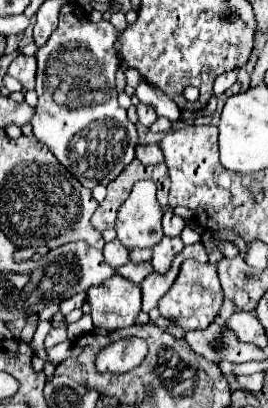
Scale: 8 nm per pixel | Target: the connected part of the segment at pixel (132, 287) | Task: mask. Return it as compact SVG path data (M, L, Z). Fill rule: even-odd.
M115 275L87 291L95 327L109 331L131 327L141 311L141 287Z

